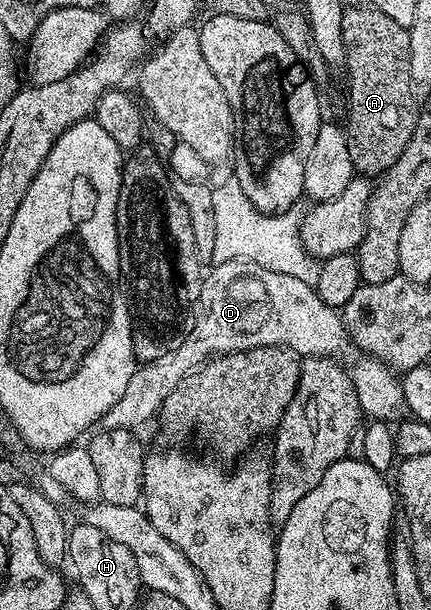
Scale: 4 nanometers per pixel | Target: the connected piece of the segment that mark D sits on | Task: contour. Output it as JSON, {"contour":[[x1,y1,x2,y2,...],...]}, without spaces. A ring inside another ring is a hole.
{"contour":[[237,258,209,267,180,348,172,348,168,356,143,362,135,369,120,400,104,412,101,429,137,431,138,426,144,425,153,414,155,417,161,411,168,392,172,392,184,376,198,369,202,363,219,354,234,354,238,350,261,346,287,346,299,356,331,358,341,363,355,386,359,408,367,419,397,419,397,414,404,410,401,381,392,373,390,366,367,354,354,342,341,313,335,307,324,304,311,283]]}

